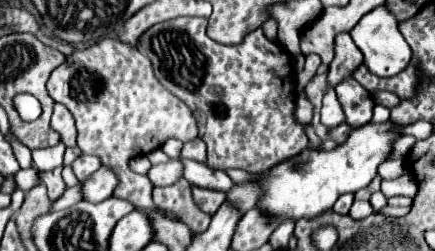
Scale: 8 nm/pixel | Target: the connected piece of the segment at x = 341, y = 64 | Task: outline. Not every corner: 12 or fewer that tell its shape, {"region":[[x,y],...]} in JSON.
{"region":[[338,34],[326,78],[334,88],[362,64],[350,34]]}

